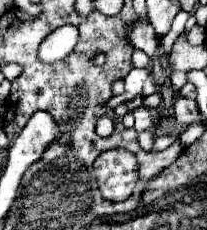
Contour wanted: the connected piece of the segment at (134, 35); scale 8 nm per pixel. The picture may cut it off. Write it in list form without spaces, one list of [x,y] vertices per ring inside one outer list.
[[[135,16],[129,32],[127,32],[127,42],[137,48],[137,50],[143,50],[149,58],[155,54],[155,48],[159,46],[159,38],[153,30],[153,26],[141,18],[141,16]]]

